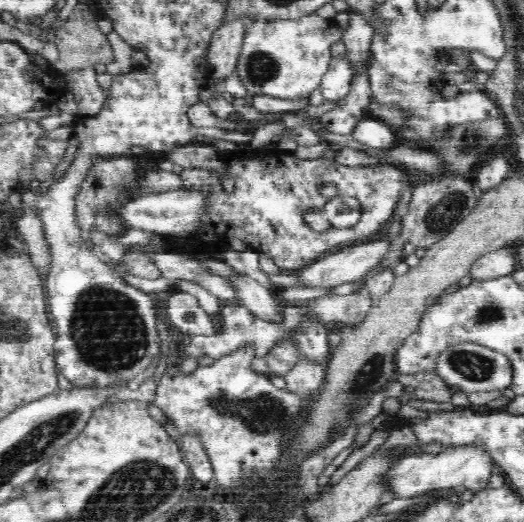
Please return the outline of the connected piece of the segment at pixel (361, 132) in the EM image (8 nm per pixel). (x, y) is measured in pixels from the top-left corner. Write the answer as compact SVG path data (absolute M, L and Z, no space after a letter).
M365 116L353 130L353 139L369 148L389 150L400 144L393 132L391 125L382 120L373 120L372 116Z

